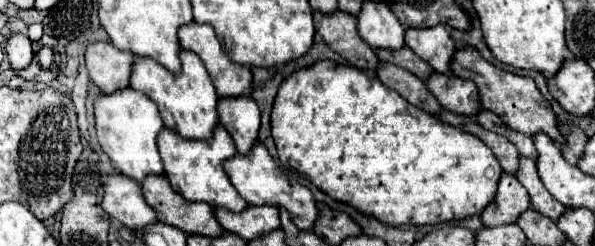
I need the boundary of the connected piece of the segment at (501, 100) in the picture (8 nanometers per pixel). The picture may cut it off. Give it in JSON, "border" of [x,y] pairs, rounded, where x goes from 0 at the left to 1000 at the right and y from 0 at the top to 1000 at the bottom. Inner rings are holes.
{"border":[[[780,195],[780,203],[770,203],[763,220],[760,293],[770,317],[793,325],[807,366],[810,439],[817,439],[824,455],[834,455],[847,488],[847,504],[854,504],[857,520],[864,520],[871,537],[881,537],[881,545],[891,545],[891,553],[897,553],[904,537],[914,537],[938,593],[948,585],[948,561],[945,561],[945,545],[938,528],[934,463],[931,463],[924,415],[908,382],[908,366],[904,366],[904,350],[897,341],[894,317],[871,309],[871,301],[861,301],[861,293],[847,293],[844,276],[834,276],[830,260],[817,252],[807,228],[807,211],[797,203],[797,195]]]}

